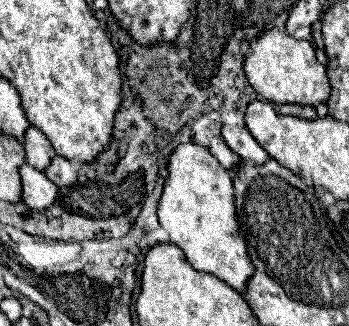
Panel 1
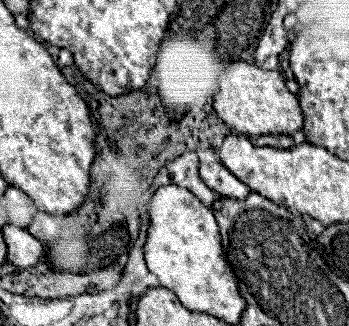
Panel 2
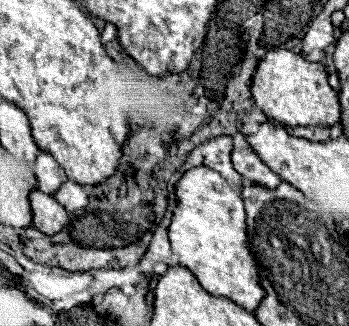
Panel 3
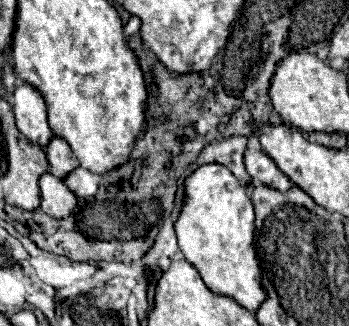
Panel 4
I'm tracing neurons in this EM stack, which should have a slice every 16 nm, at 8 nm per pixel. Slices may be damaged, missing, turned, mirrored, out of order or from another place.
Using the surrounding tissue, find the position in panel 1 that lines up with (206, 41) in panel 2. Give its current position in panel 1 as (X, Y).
(242, 4)

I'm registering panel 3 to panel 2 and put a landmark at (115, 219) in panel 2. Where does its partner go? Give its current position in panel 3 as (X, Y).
(144, 196)

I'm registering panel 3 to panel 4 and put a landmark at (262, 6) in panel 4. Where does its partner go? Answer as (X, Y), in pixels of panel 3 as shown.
(236, 4)

